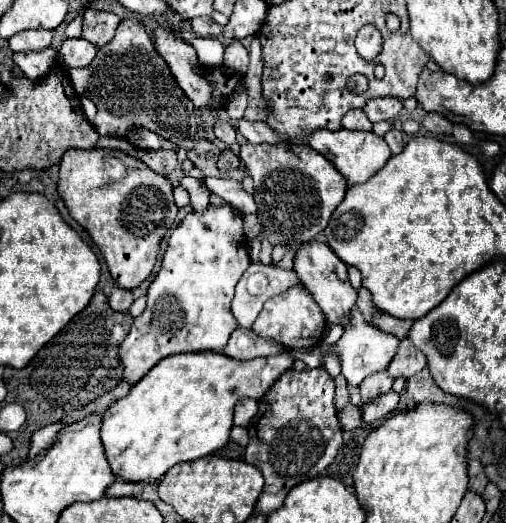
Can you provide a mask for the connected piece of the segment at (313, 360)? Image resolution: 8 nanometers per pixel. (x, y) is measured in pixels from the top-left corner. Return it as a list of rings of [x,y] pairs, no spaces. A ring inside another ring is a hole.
[[[355,309],[355,325],[351,325],[351,329],[347,329],[343,333],[343,337],[329,345],[329,343],[321,343],[319,347],[309,347],[309,349],[291,349],[289,355],[293,359],[301,359],[307,367],[319,367],[325,359],[327,353],[333,353],[337,355],[341,367],[343,367],[343,375],[347,379],[349,385],[359,385],[365,377],[373,375],[373,373],[379,373],[379,371],[385,371],[385,367],[389,365],[393,353],[395,353],[395,345],[399,345],[399,337],[391,335],[391,333],[385,333],[381,329],[375,329],[373,325],[367,325],[361,317],[361,313]]]

